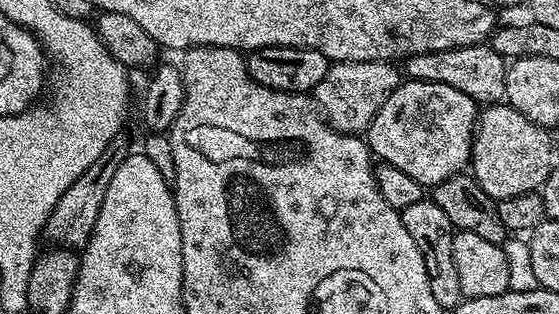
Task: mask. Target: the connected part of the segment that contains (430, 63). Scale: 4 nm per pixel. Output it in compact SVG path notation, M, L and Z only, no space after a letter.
M487 43L409 56L406 67L407 75L411 79L442 82L446 86L454 86L454 90L462 90L462 94L466 94L480 106L503 101L506 97L508 64L505 57L499 56Z

